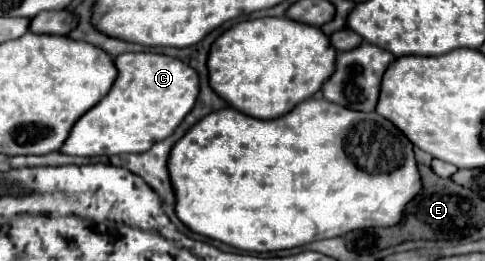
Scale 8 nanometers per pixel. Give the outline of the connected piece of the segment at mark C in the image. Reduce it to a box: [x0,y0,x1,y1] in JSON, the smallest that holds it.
[62,53,200,157]

